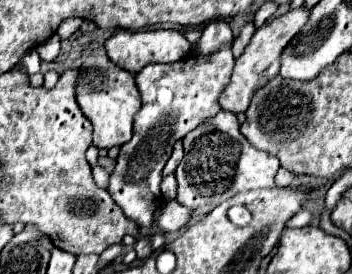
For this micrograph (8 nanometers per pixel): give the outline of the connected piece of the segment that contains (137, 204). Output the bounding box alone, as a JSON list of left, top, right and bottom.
[108,44,234,228]

